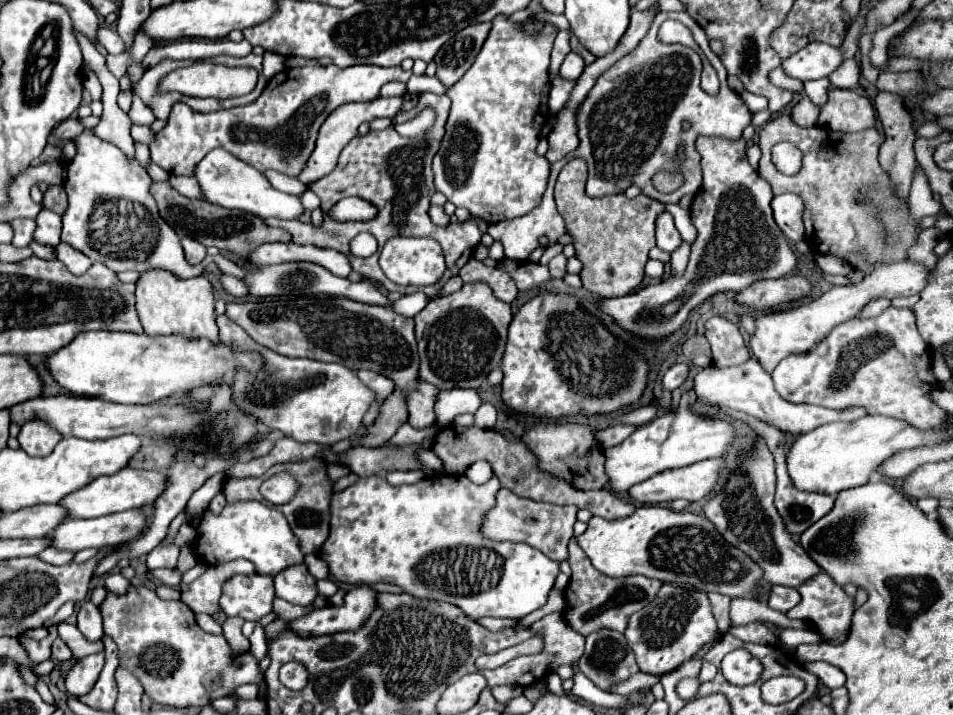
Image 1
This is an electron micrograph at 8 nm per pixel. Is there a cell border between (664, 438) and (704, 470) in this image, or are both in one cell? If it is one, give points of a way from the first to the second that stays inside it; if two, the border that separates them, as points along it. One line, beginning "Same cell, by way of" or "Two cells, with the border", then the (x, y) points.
Two cells, with the border (626, 496), (627, 491), (633, 485), (646, 481), (649, 477), (661, 473), (661, 471), (686, 467), (697, 461), (721, 457)

